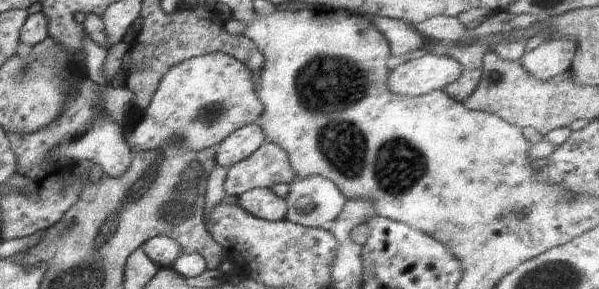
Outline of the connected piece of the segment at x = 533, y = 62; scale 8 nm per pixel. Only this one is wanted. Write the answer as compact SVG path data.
M550 36L537 48L525 51L519 61L533 78L544 81L569 70L576 48L575 37Z

